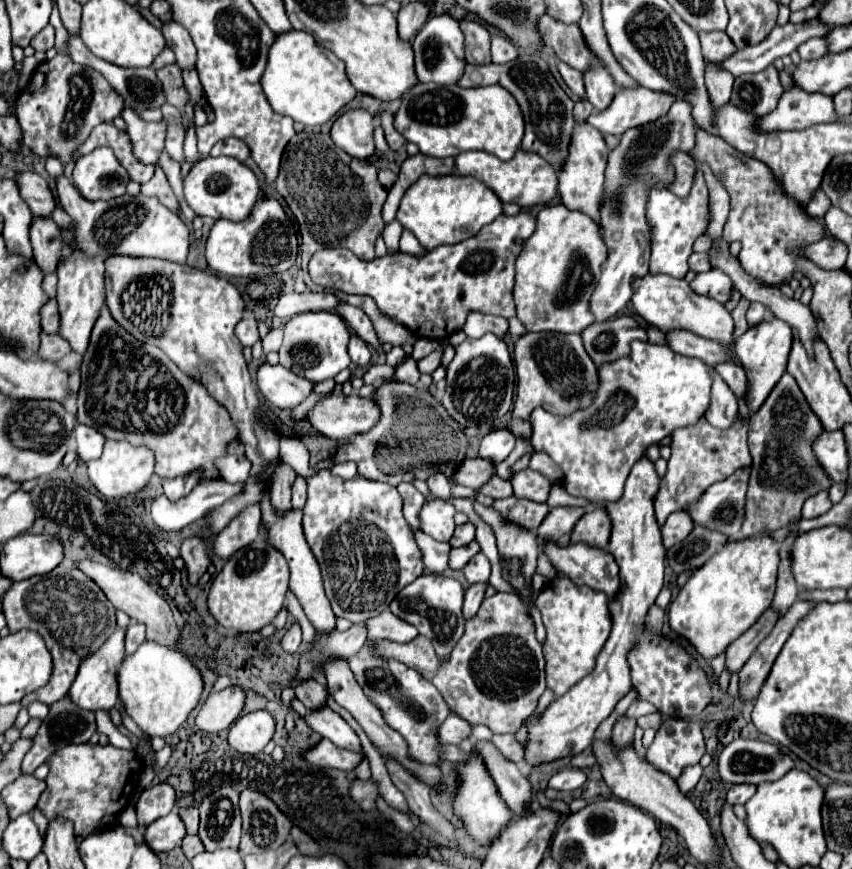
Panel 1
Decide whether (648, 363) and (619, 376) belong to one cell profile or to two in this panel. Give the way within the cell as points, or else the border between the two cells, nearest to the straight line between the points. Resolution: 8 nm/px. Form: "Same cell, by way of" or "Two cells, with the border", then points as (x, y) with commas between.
Same cell, by way of (636, 388)

